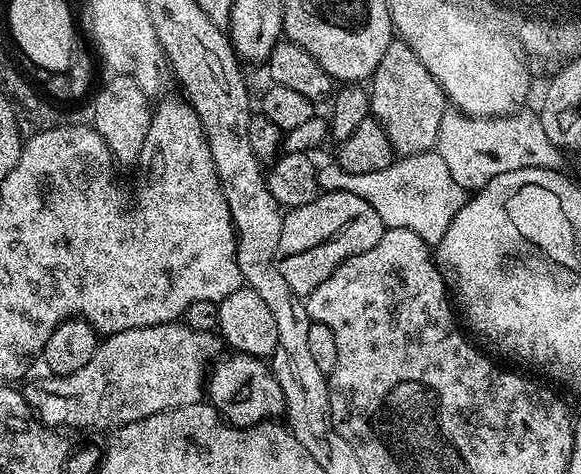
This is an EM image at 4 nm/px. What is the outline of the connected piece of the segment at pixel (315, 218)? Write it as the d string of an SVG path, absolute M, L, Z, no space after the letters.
M321 192L314 200L307 202L307 206L288 209L283 216L283 230L279 234L277 251L279 267L283 278L287 278L287 286L291 286L291 290L295 290L299 297L309 296L311 290L315 290L315 286L319 286L319 282L323 282L323 278L331 275L347 258L363 254L363 250L371 250L371 246L381 241L385 229L379 214L375 214L375 210L371 210L363 198L355 198L355 194L346 192Z

